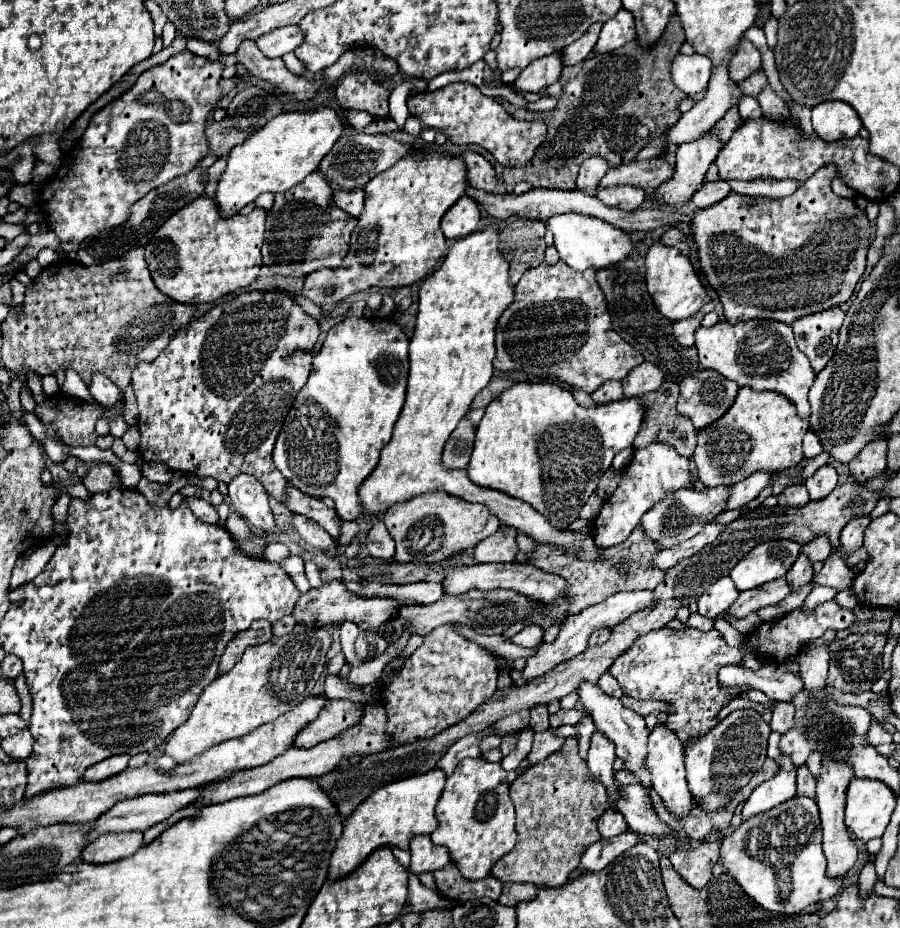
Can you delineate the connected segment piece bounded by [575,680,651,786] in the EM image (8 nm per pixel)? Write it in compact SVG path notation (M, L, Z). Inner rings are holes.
M583 680L583 682L579 682L575 692L579 696L579 702L585 706L585 712L593 716L595 726L615 744L617 756L621 760L625 760L625 770L631 770L633 774L639 776L643 786L649 786L651 778L647 776L647 772L643 768L643 756L647 754L647 746L645 744L647 744L647 732L649 732L645 728L645 720L639 714L635 714L633 710L625 708L619 698L613 698L613 696L605 694L597 684L591 684L591 682Z

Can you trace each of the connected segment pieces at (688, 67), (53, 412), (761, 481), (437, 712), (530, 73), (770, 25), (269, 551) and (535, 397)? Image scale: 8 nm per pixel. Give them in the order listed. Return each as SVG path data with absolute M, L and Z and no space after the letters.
M677 54L671 62L671 80L687 96L697 96L709 84L711 60L701 54Z
M53 398L47 400L45 406L37 406L35 412L41 422L53 424L67 446L95 446L95 422L101 414L99 404L75 402L73 398Z
M755 472L749 478L741 480L739 484L731 486L729 498L727 498L727 504L725 504L725 512L727 510L735 510L735 508L745 506L747 502L755 500L759 496L759 492L767 486L769 478L771 478L769 472Z
M451 624L435 628L431 634L425 636L425 642L405 660L401 674L395 676L393 682L383 688L383 704L389 714L387 732L395 736L397 744L405 744L417 738L429 738L433 734L439 734L441 730L469 716L487 696L491 696L497 686L497 676L499 676L497 658L489 650L455 634Z
M553 52L551 56L541 56L531 66L521 70L515 86L525 92L541 92L543 88L551 86L561 78L565 64L563 64L563 52Z
M769 16L767 22L765 22L765 26L763 26L763 30L765 30L765 36L767 36L767 44L769 44L769 48L775 48L775 38L777 38L777 20L775 20L773 16Z
M271 542L263 550L259 550L259 558L271 560L271 562L279 562L279 560L283 560L287 556L289 556L287 546L285 544L279 544L279 542Z
M517 382L493 400L475 430L469 478L529 502L551 524L567 528L595 492L617 452L631 448L647 414L639 398L583 408L569 390L553 384Z

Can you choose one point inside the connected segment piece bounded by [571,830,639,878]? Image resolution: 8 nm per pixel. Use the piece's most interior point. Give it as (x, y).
(601, 853)

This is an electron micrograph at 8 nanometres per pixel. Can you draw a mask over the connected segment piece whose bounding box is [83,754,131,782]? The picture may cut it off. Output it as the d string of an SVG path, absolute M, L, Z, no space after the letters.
M119 754L119 756L111 756L109 760L97 762L91 768L87 768L87 772L83 774L83 780L85 782L101 782L101 780L105 780L109 776L115 776L115 774L119 774L119 772L123 772L127 768L129 758L131 756L127 756L127 754Z

